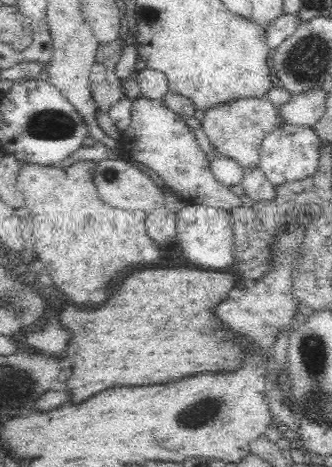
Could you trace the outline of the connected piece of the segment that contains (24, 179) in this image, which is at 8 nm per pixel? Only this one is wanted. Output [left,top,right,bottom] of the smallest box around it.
[16,160,161,303]

